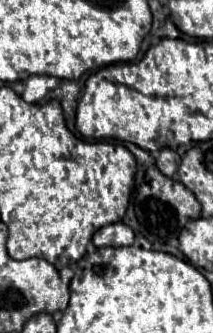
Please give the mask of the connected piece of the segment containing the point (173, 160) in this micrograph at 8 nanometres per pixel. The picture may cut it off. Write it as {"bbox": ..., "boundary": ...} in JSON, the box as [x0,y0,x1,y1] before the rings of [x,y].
{"bbox":[157,148,179,176],"boundary":[[[163,148],[159,158],[157,158],[157,168],[165,174],[165,176],[175,176],[177,174],[177,168],[179,168],[179,154],[171,148]]]}

